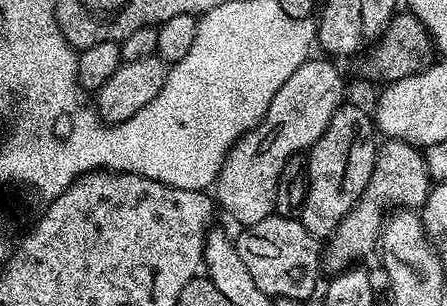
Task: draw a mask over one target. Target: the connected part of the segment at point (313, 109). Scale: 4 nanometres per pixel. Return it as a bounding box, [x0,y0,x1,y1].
[214,58,345,226]

